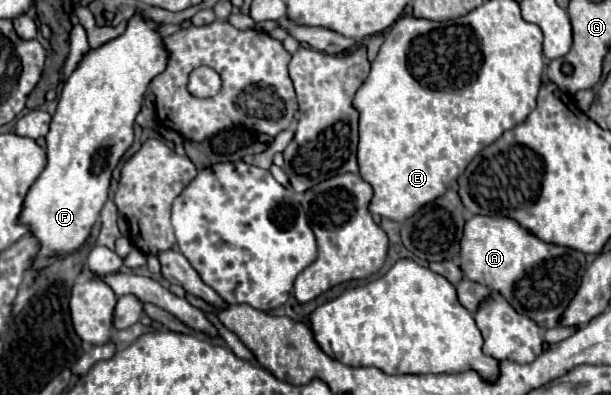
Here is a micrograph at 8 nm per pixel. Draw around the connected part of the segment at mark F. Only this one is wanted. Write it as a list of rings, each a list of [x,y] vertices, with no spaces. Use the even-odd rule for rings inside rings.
[[[133,16],[123,36],[97,50],[89,50],[67,78],[45,136],[47,164],[29,188],[19,214],[19,224],[27,226],[39,242],[39,250],[31,260],[31,274],[77,252],[99,218],[107,202],[111,172],[133,144],[133,124],[145,90],[151,78],[167,66],[167,50],[163,36],[155,32],[157,26],[141,16]]]

